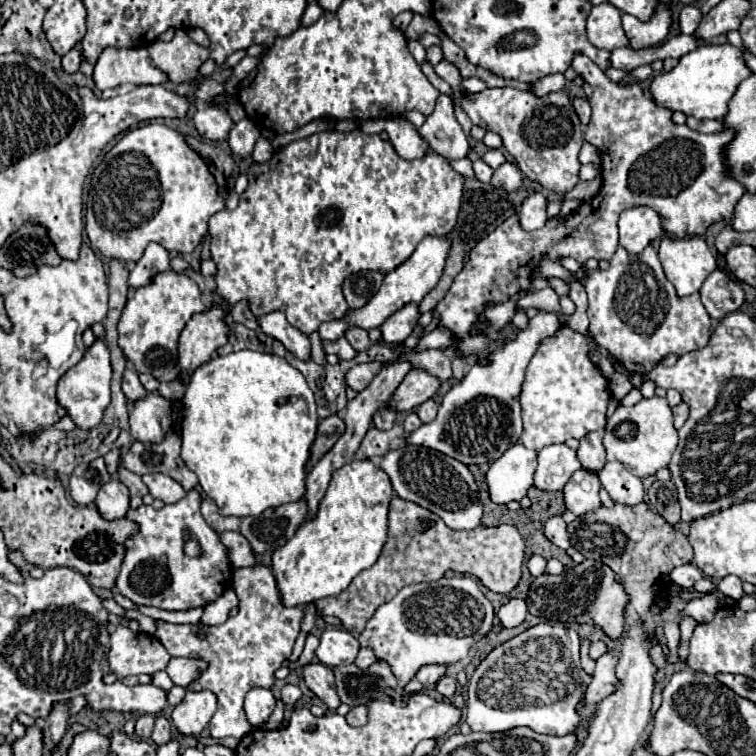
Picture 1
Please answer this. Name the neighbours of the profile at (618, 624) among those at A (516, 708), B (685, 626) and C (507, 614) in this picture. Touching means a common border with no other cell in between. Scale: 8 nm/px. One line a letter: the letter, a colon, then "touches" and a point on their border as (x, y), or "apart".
A: touches (555, 622)
B: apart
C: touches (526, 606)

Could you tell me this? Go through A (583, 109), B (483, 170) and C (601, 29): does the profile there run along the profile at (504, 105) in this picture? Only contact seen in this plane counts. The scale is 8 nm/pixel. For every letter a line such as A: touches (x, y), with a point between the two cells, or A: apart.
A: touches (577, 115)
B: apart
C: apart

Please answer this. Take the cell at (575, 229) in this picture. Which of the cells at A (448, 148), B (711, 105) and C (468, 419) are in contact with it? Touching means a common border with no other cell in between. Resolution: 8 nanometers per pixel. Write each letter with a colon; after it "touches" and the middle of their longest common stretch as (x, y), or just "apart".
A: apart
B: touches (658, 105)
C: touches (481, 364)

